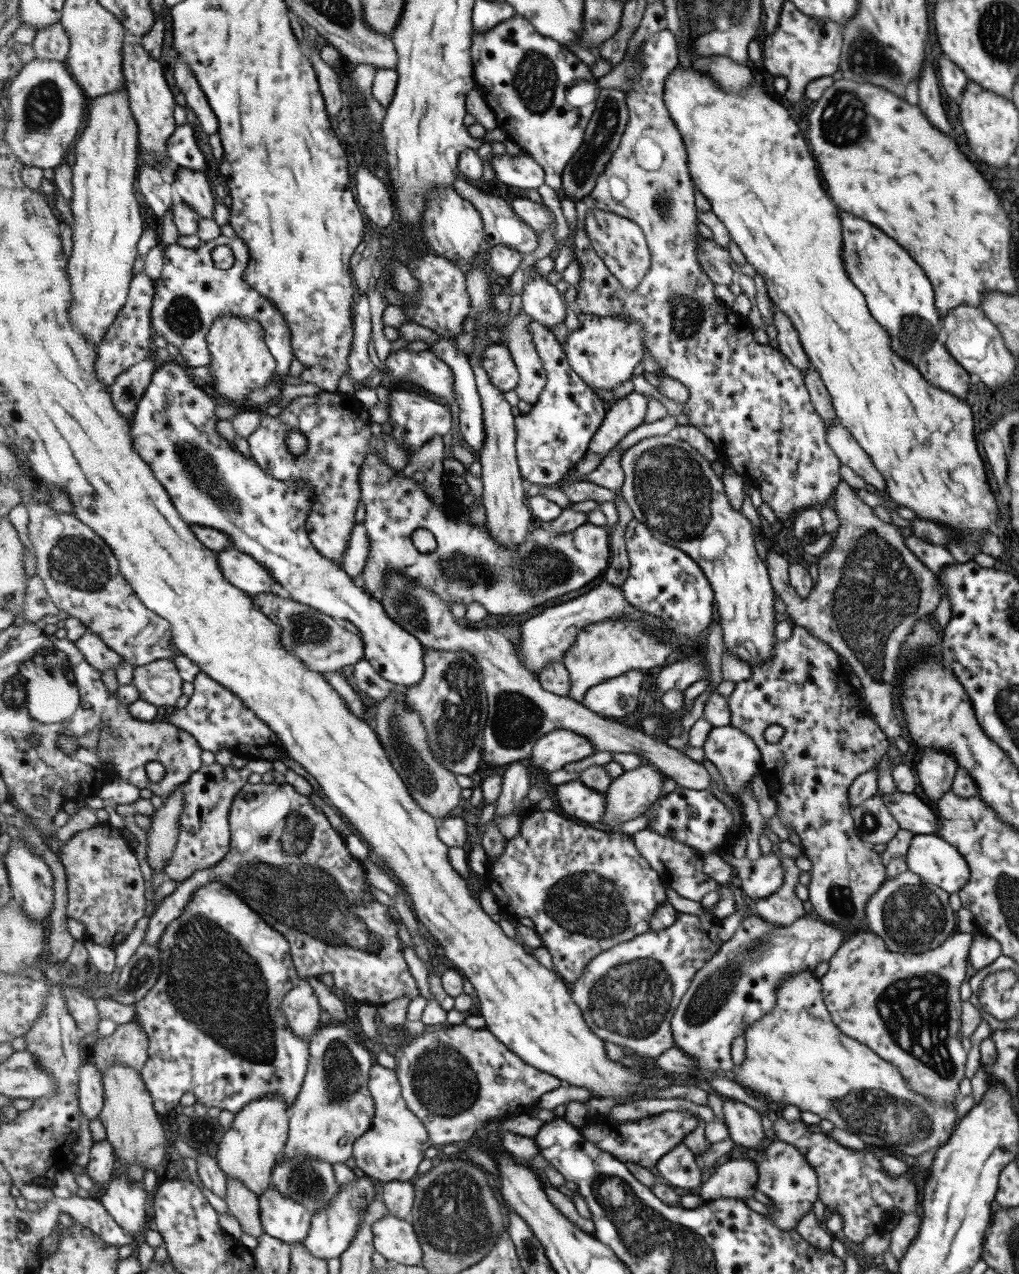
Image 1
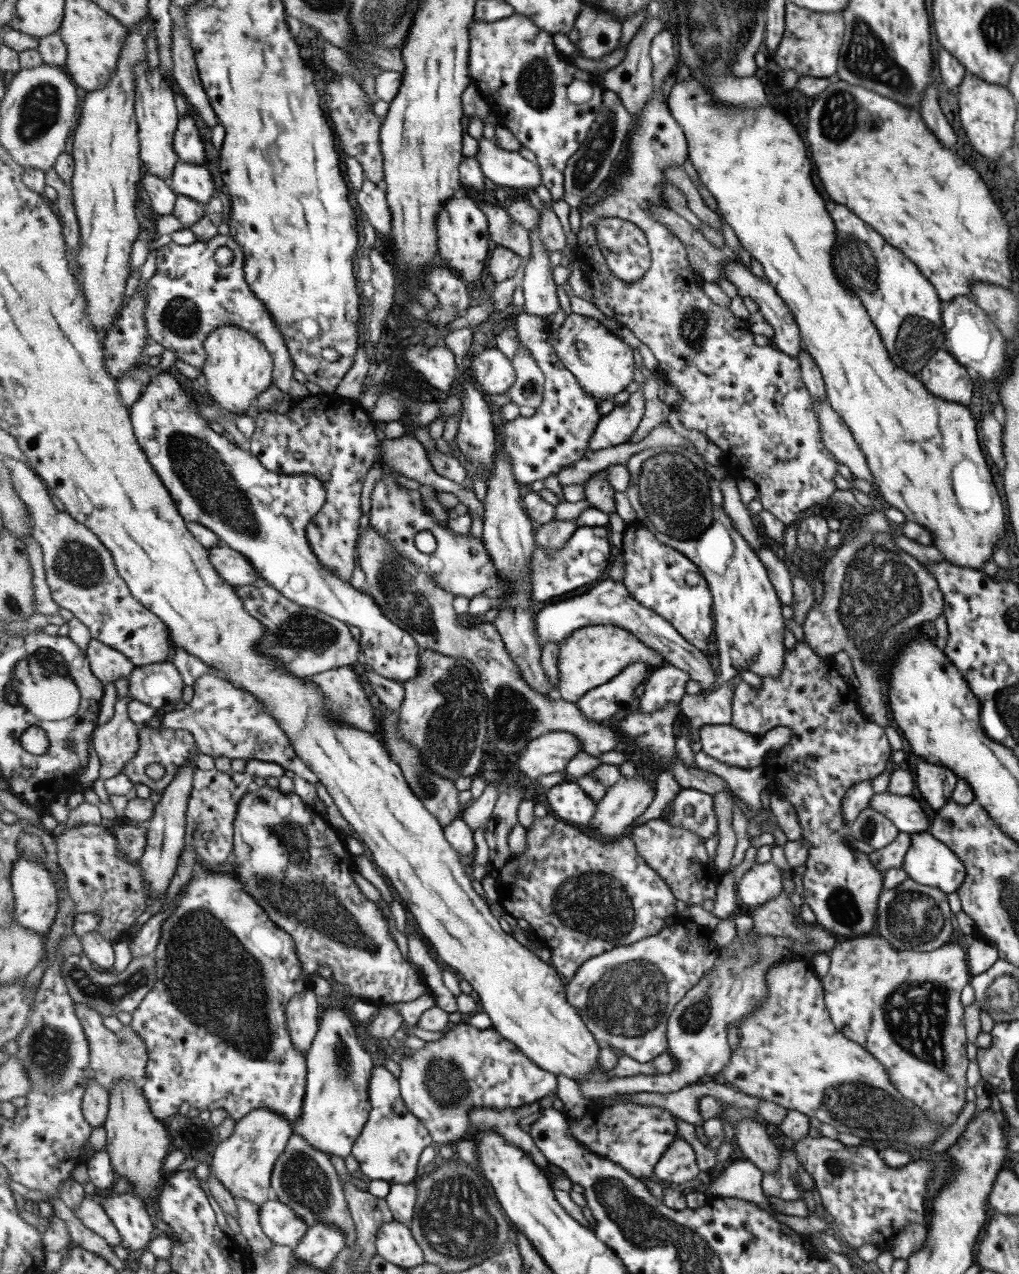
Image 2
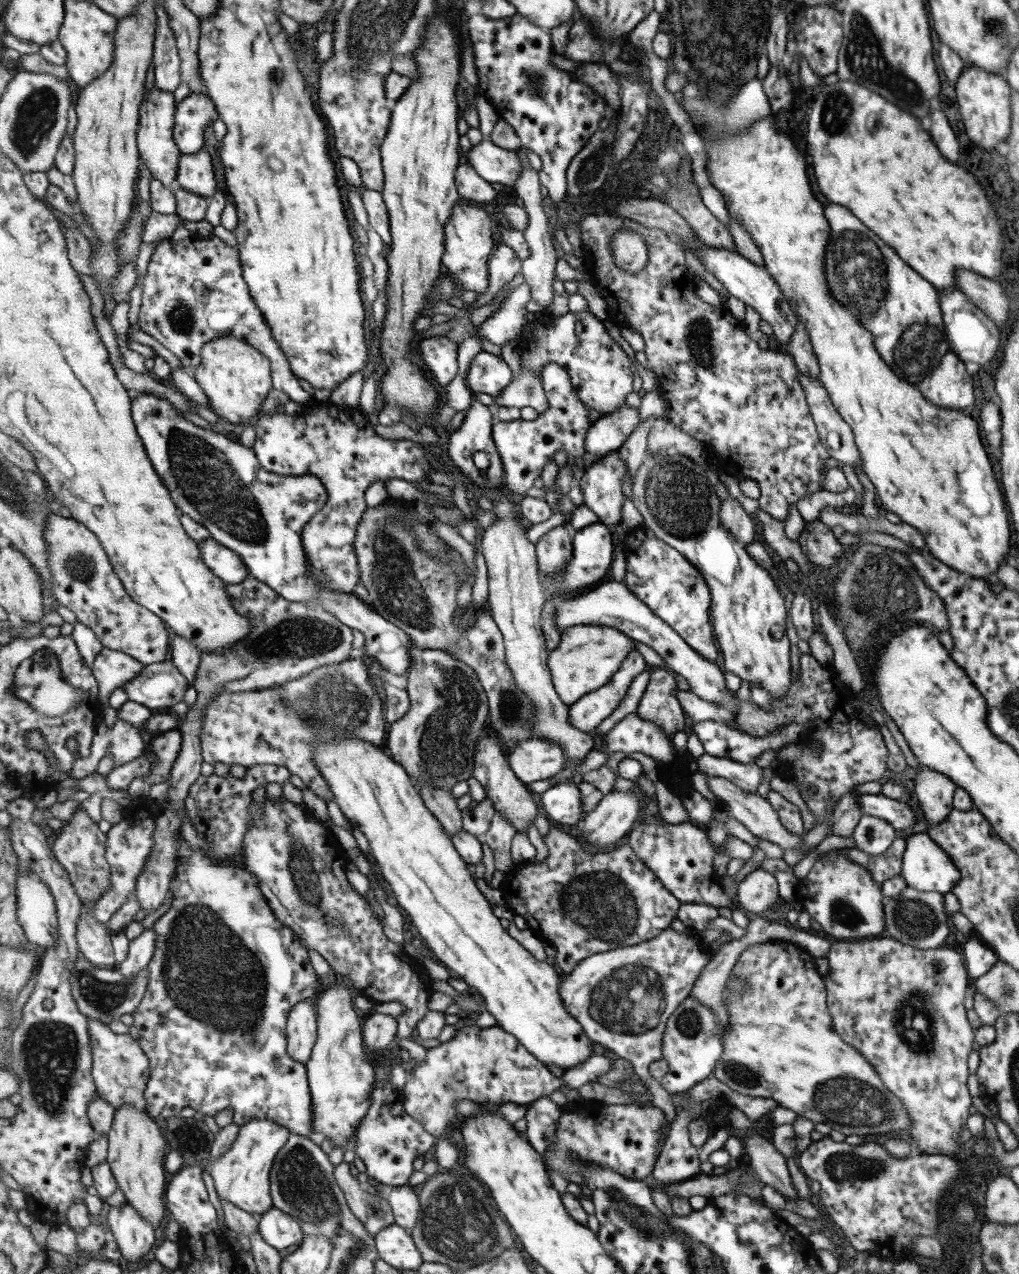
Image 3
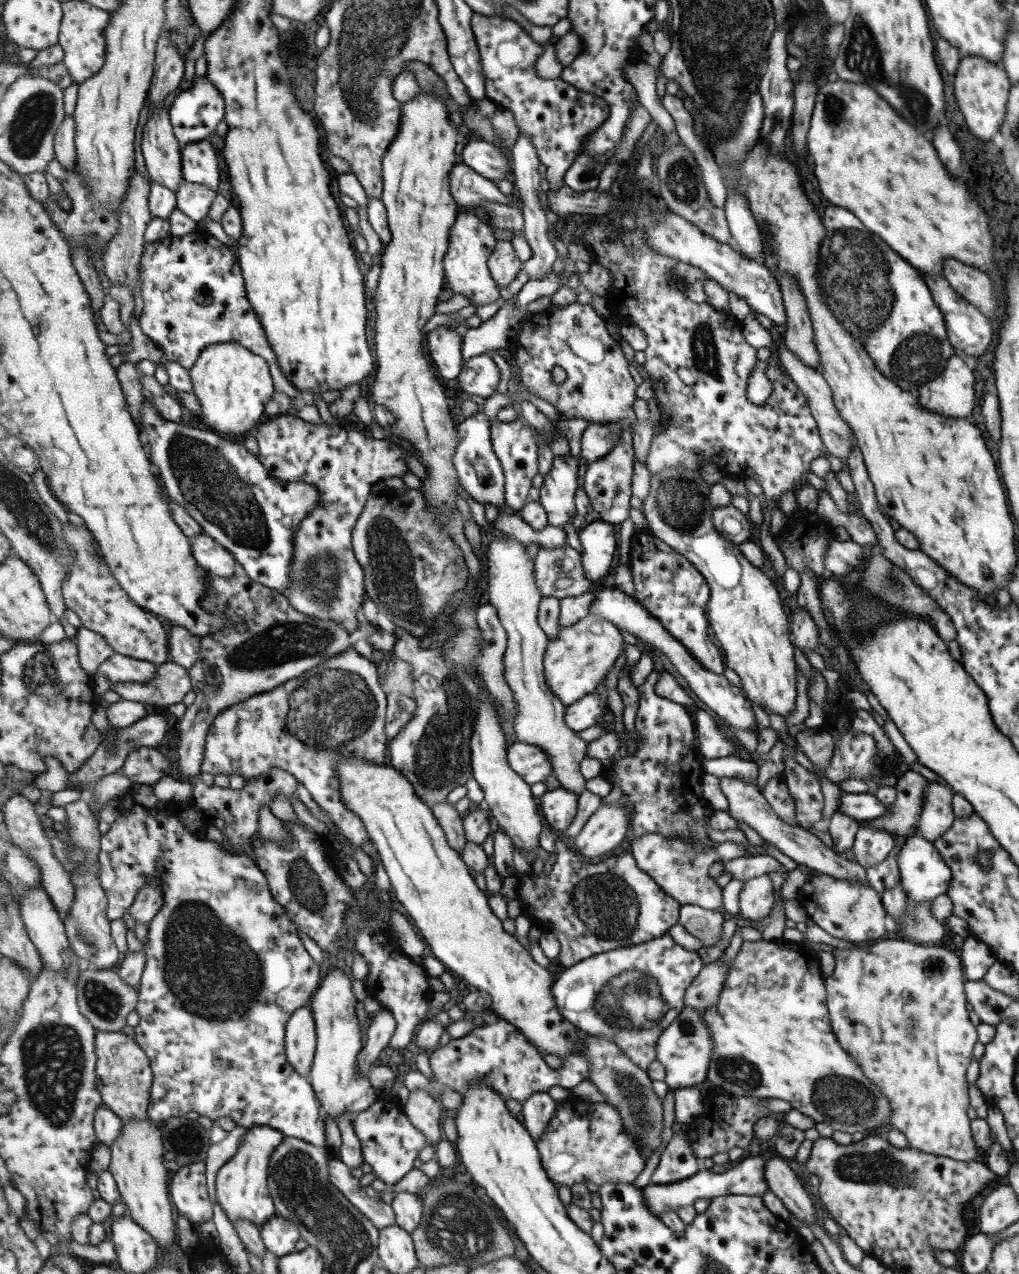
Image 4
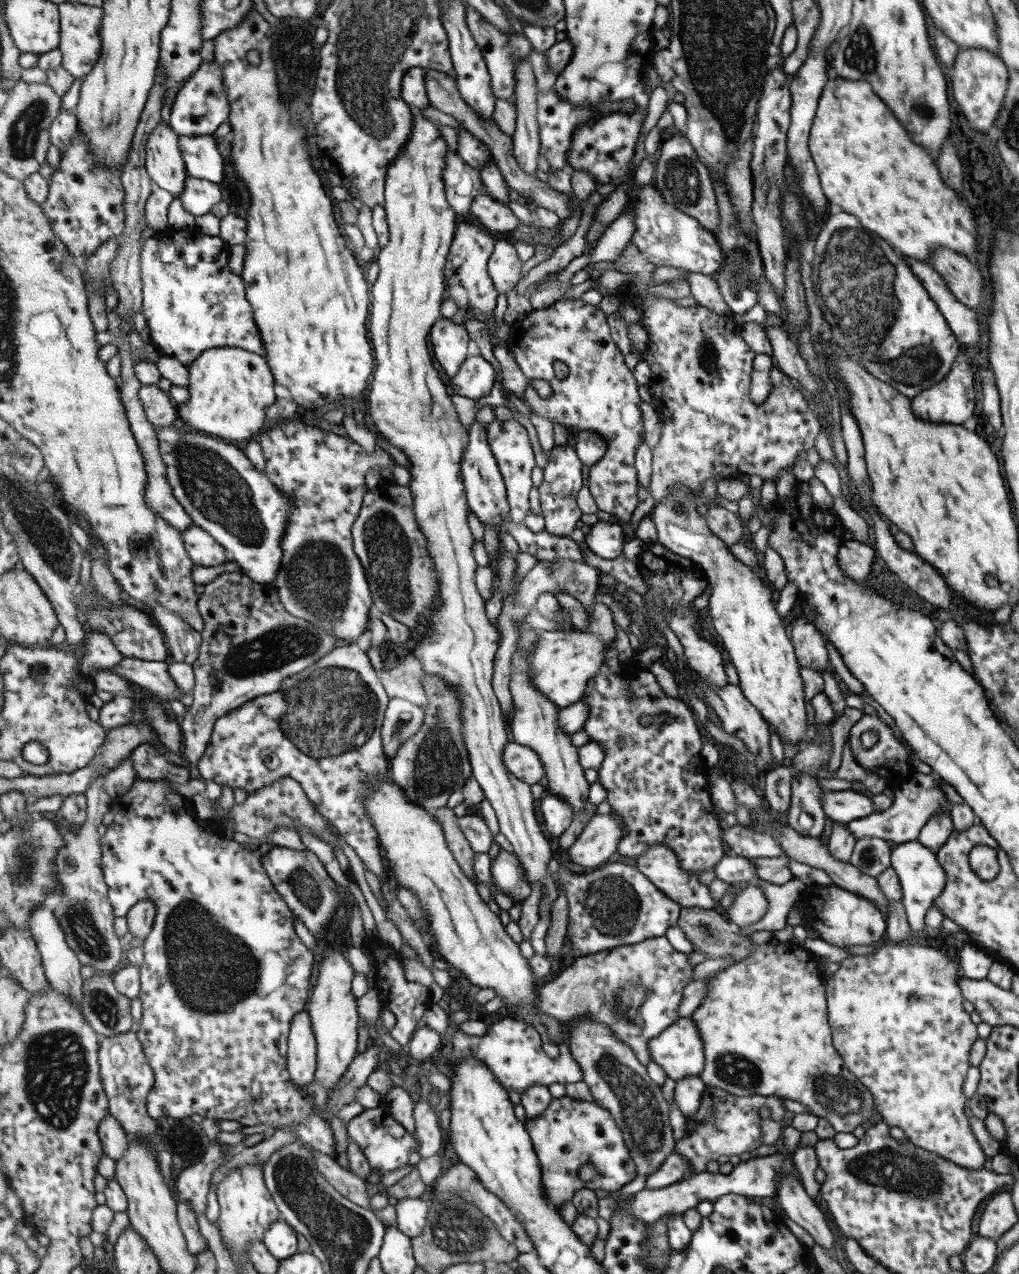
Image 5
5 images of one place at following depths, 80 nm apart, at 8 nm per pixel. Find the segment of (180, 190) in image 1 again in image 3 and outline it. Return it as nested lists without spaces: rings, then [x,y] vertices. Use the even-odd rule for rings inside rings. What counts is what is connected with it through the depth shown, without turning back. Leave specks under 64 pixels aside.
[[[203,148],[195,154],[183,154],[180,158],[178,185],[209,198],[217,192],[217,178],[209,150]]]

